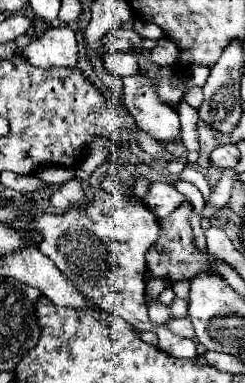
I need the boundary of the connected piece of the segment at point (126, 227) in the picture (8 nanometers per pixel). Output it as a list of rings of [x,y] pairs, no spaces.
[[[103,188],[93,192],[93,198],[83,208],[71,208],[63,214],[47,214],[41,212],[33,216],[29,222],[29,232],[35,232],[41,240],[37,248],[53,260],[53,264],[71,280],[75,282],[75,290],[85,296],[93,306],[103,308],[115,316],[121,316],[125,322],[129,322],[135,330],[153,330],[159,336],[159,348],[163,352],[169,352],[177,358],[195,358],[195,342],[189,338],[175,336],[167,326],[153,326],[147,316],[147,304],[145,304],[145,252],[159,236],[159,222],[149,212],[149,208],[139,198],[129,196],[115,196]]]

